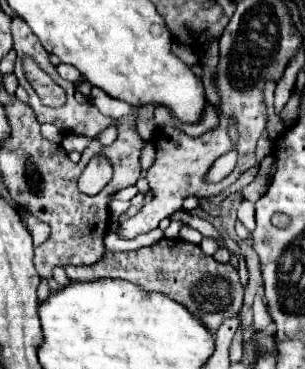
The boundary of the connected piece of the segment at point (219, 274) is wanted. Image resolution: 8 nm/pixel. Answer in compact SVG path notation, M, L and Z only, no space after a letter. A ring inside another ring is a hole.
M162 238L154 246L140 248L134 252L108 252L104 258L92 266L66 266L70 280L94 280L94 278L120 278L138 284L148 292L162 292L186 306L188 312L200 320L212 334L220 328L226 318L238 316L242 308L244 286L240 282L238 270L228 262L220 264L212 256L206 256L200 246L184 240ZM172 274L176 290L172 290Z

